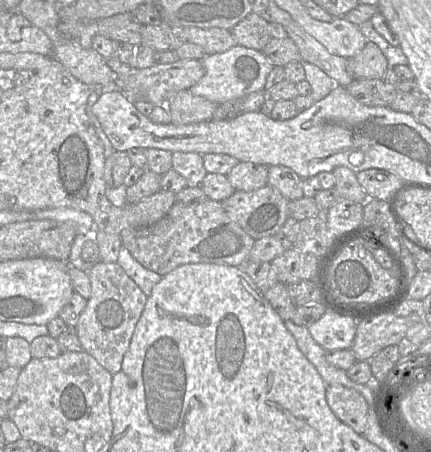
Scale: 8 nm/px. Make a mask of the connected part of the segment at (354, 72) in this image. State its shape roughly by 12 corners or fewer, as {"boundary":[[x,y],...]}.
{"boundary":[[368,41],[347,59],[353,79],[382,79],[388,61]]}

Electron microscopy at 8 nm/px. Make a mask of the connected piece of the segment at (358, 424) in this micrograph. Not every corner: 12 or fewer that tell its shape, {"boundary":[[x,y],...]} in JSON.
{"boundary":[[329,385],[326,401],[340,421],[363,434],[368,404],[359,392]]}

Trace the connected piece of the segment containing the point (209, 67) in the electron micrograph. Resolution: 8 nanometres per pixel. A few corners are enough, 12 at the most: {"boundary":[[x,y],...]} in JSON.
{"boundary":[[236,45],[206,55],[188,90],[216,104],[265,90],[273,65]]}

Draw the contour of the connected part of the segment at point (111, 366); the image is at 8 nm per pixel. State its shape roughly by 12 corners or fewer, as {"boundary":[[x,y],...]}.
{"boundary":[[117,262],[87,273],[75,328],[83,351],[114,375],[147,297]]}

